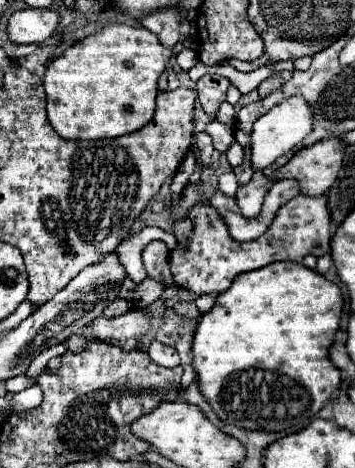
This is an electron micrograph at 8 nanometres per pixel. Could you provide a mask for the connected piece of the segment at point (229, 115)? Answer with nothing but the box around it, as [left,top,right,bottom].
[216,101,236,124]

